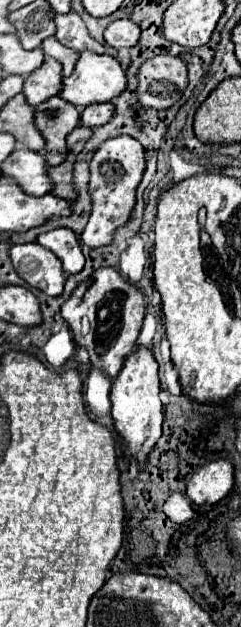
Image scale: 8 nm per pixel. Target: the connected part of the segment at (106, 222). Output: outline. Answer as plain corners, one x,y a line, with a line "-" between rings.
119,135
113,139
105,139
101,147
93,153
93,159
89,163
91,179
89,179
89,195
91,195
91,215
85,231
81,233
81,241
89,247
101,247
111,243
113,231
123,225
131,209
135,205
135,189
141,181
145,169
145,157
143,157
143,145
129,137

